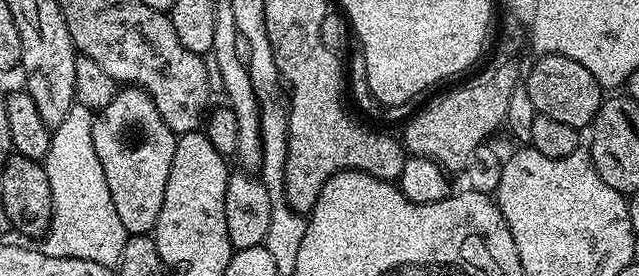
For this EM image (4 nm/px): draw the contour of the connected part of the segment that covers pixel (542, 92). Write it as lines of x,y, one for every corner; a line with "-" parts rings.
543,54
536,60
538,62
530,70
528,67
527,77
523,82
523,94
525,90
530,104
534,106
532,109
543,116
551,116
551,120
560,120
563,124
571,124
578,128
588,127
603,101
603,87
595,80
595,76
591,76
591,72
587,72
587,68
579,64
579,60
571,60
562,54

